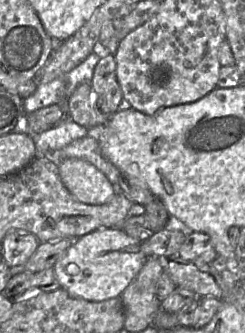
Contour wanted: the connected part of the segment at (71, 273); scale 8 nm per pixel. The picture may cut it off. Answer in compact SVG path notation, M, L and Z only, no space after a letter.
M113 227L101 228L74 240L53 268L60 287L64 288L70 296L98 302L121 297L146 261L147 257L142 251L142 242L129 236L122 228Z

